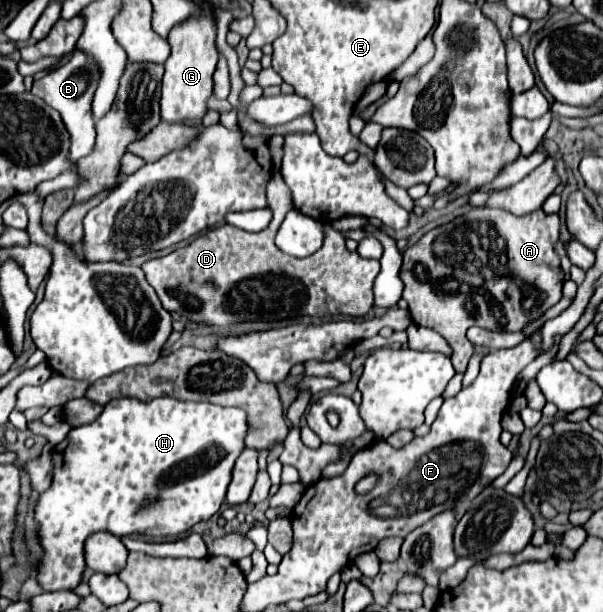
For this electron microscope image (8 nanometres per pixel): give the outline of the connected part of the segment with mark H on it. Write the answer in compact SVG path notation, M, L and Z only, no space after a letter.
M116 398L112 402L108 402L102 410L102 414L84 426L76 426L68 432L66 442L62 444L64 448L54 448L56 458L60 458L58 470L54 472L54 482L50 486L50 490L46 490L36 504L36 520L40 522L38 532L40 532L40 540L44 546L44 556L42 556L42 564L40 564L40 572L38 572L38 582L44 590L48 592L56 592L56 590L70 590L74 586L80 584L82 580L82 572L84 572L84 542L88 536L96 534L96 532L110 532L114 536L128 536L128 534L146 534L146 536L170 536L170 534L180 534L190 530L194 524L208 520L210 516L214 516L224 498L226 498L226 490L228 484L232 480L232 470L234 464L238 460L238 456L246 450L246 434L248 434L248 422L246 422L246 412L238 410L238 408L224 408L224 406L214 406L210 402L182 402L176 398L154 398L150 402L142 402L138 398Z

